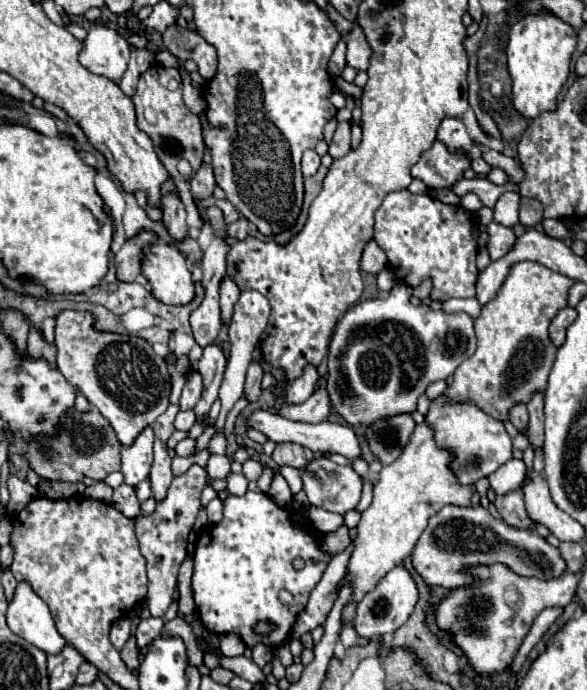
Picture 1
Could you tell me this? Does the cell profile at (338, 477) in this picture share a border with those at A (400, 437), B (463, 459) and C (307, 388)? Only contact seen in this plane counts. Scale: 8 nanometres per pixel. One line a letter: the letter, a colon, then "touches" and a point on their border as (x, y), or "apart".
A: apart
B: apart
C: apart

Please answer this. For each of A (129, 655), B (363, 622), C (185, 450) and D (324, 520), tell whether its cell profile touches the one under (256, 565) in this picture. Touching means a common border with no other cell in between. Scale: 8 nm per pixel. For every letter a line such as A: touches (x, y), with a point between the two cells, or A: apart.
A: apart
B: apart
C: apart
D: touches (313, 528)

